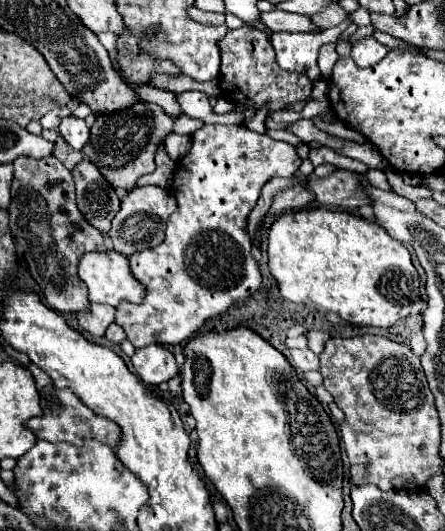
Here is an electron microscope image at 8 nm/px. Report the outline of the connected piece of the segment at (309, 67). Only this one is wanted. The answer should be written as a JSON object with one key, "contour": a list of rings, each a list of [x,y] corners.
{"contour":[[[340,23],[336,27],[330,27],[318,35],[312,33],[272,33],[270,45],[276,51],[276,63],[278,67],[286,71],[304,73],[310,77],[310,81],[316,81],[320,77],[318,69],[318,49],[322,43],[336,43],[338,37],[346,31],[346,27]]]}

